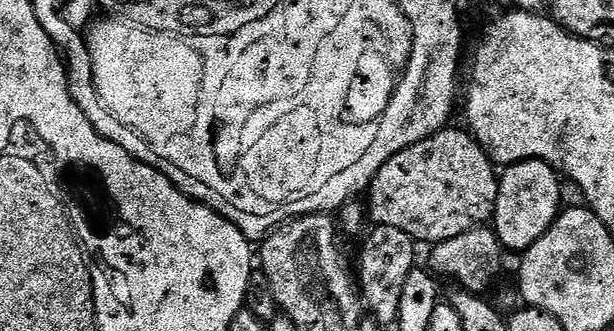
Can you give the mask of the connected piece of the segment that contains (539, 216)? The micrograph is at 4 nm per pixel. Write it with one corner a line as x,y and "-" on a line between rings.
540,159
509,164
501,174
498,201
492,218
492,227
505,250
523,253
547,233
559,215
561,178
556,169

